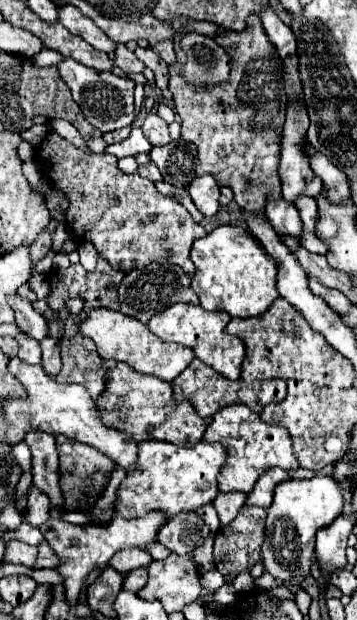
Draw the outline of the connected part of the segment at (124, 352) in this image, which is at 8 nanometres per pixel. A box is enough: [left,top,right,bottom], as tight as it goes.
[81,309,193,381]

